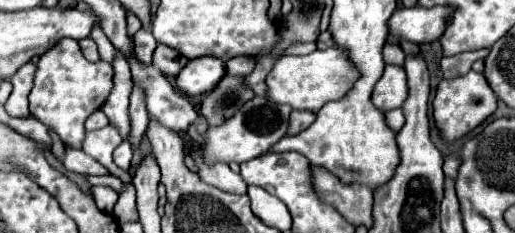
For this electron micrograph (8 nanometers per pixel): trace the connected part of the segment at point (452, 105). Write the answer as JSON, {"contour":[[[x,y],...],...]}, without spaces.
{"contour":[[[469,71],[455,79],[443,79],[437,85],[437,95],[433,101],[433,117],[435,117],[437,127],[441,129],[443,139],[447,141],[455,141],[461,135],[469,133],[471,129],[481,125],[487,117],[491,117],[495,109],[497,109],[497,97],[487,85],[487,79],[483,77],[483,73]]]}

